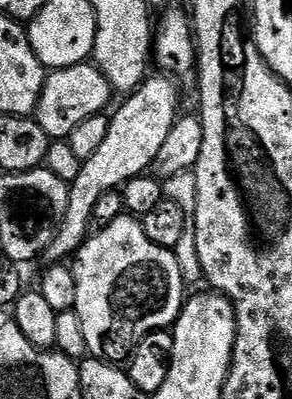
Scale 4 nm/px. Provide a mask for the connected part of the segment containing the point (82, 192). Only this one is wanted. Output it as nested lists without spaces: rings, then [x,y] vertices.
[[[148,76],[147,80],[124,100],[127,101],[124,105],[115,114],[110,114],[109,131],[101,142],[101,147],[97,147],[94,155],[84,161],[81,175],[69,182],[69,207],[65,207],[65,219],[61,219],[61,227],[53,243],[49,243],[47,248],[45,257],[48,262],[63,263],[78,253],[92,232],[93,207],[97,204],[97,199],[101,199],[101,195],[111,189],[119,189],[134,177],[142,177],[150,170],[157,151],[164,146],[165,139],[181,113],[179,89],[174,85],[176,82],[170,76],[158,76]]]

